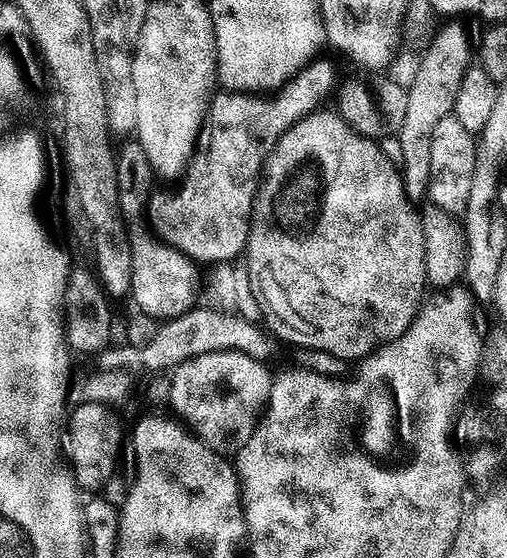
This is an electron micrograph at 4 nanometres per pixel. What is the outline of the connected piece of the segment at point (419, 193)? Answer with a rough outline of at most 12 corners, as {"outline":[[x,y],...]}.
{"outline":[[442,26],[408,80],[396,137],[405,196],[424,200],[431,133],[453,114],[471,47]]}

